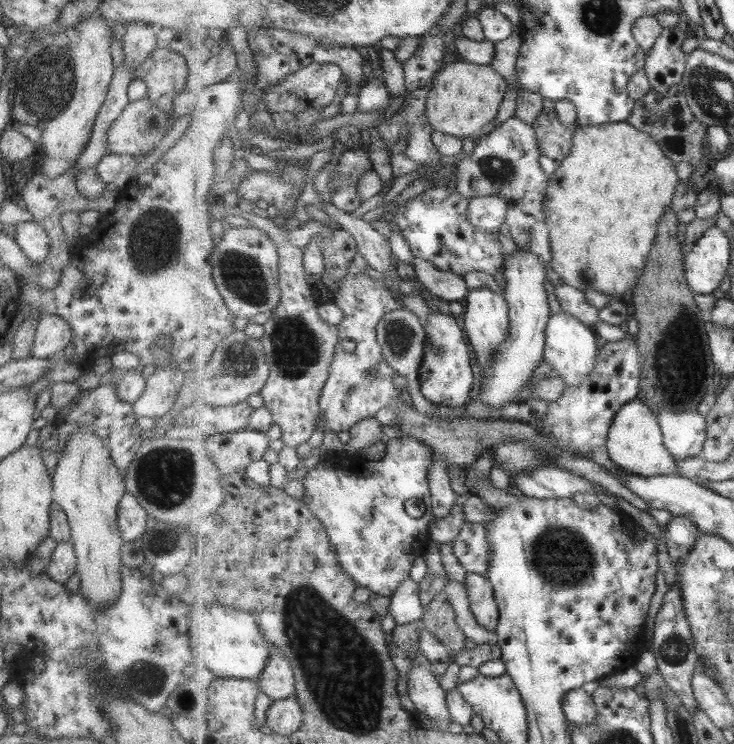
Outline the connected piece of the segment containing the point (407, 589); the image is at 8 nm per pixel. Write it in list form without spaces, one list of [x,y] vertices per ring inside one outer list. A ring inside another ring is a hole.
[[[410,577],[403,581],[389,605],[390,614],[397,625],[406,625],[423,618],[425,607],[421,603],[420,583]]]

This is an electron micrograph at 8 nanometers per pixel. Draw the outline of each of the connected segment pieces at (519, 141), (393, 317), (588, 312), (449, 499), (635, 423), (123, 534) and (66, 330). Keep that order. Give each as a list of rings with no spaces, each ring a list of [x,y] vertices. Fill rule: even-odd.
[[[512,116],[510,119],[507,119],[505,122],[500,123],[496,126],[490,133],[486,136],[482,136],[478,141],[477,146],[475,147],[474,151],[471,155],[464,157],[459,165],[458,165],[458,177],[456,182],[457,190],[464,196],[467,197],[469,200],[483,198],[484,196],[502,196],[504,199],[508,200],[509,210],[508,210],[508,217],[506,218],[507,224],[510,226],[510,234],[515,243],[519,244],[519,246],[527,247],[531,249],[531,252],[540,256],[543,261],[546,262],[548,265],[552,261],[552,252],[551,252],[551,243],[550,243],[550,225],[547,224],[546,218],[546,211],[544,208],[547,188],[549,188],[549,182],[551,179],[545,174],[543,170],[542,164],[539,162],[539,157],[541,156],[540,146],[538,145],[538,136],[536,135],[535,129],[532,127],[531,124]]]
[[[405,308],[387,313],[378,324],[378,341],[382,345],[382,351],[386,357],[386,361],[400,376],[407,379],[407,383],[409,383],[407,390],[412,396],[412,401],[414,402],[413,407],[419,413],[423,414],[423,416],[432,417],[432,414],[435,412],[435,405],[423,397],[419,379],[426,338],[426,329],[424,329],[424,326],[421,326],[419,316]]]
[[[561,282],[555,286],[554,294],[562,310],[583,321],[588,327],[592,328],[595,323],[599,322],[600,310],[589,304],[589,301],[586,299],[586,291]]]
[[[440,460],[431,465],[429,480],[430,491],[432,492],[432,503],[434,504],[434,517],[446,519],[457,500],[457,493],[451,490],[449,474],[447,474],[446,460]]]
[[[636,399],[625,404],[611,425],[607,450],[612,461],[638,475],[648,477],[655,475],[680,475],[677,458],[666,448],[658,416],[645,404]]]
[[[124,491],[117,508],[117,530],[121,540],[134,541],[145,532],[149,516],[132,494]]]
[[[41,314],[28,356],[33,358],[55,357],[67,346],[73,332],[68,322],[54,314]]]

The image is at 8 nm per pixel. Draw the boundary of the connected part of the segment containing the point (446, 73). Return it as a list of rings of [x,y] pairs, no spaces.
[[[465,60],[450,61],[438,72],[432,82],[426,104],[426,115],[435,131],[459,138],[476,134],[493,122],[503,104],[508,82],[491,65],[480,65]]]

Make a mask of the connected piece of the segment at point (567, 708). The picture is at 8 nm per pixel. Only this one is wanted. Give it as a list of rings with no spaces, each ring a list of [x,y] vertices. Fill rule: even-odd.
[[[583,689],[570,690],[562,700],[562,710],[569,723],[578,725],[591,724],[596,721],[598,710],[592,694]]]

